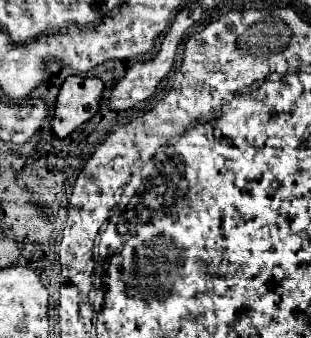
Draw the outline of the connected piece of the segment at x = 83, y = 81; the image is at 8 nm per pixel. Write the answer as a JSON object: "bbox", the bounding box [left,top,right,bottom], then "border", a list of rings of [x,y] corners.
{"bbox":[55,76,105,138],"border":[[[69,76],[59,90],[55,104],[55,136],[67,138],[77,126],[97,114],[103,90],[105,84],[97,76]]]}

